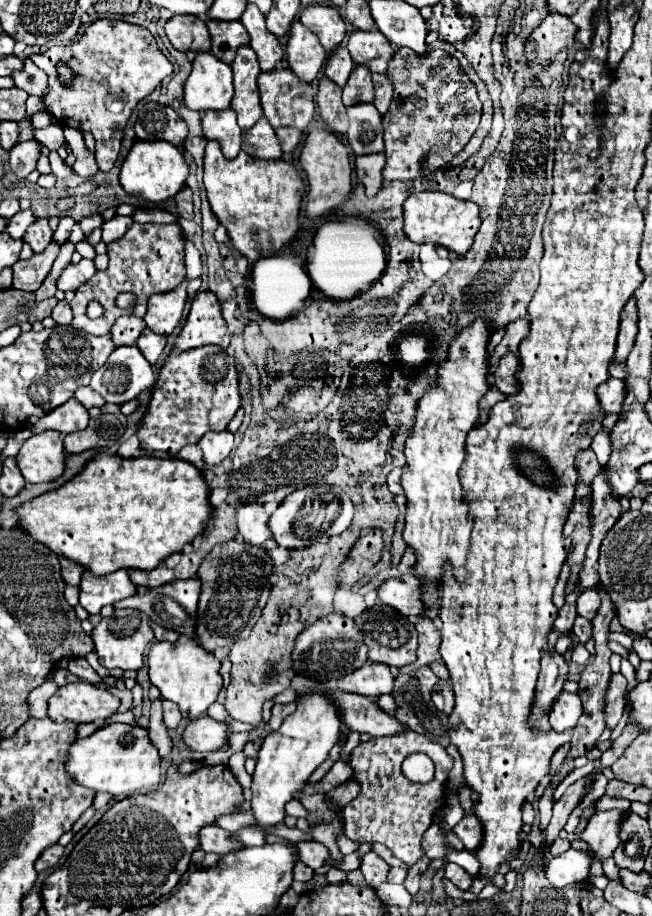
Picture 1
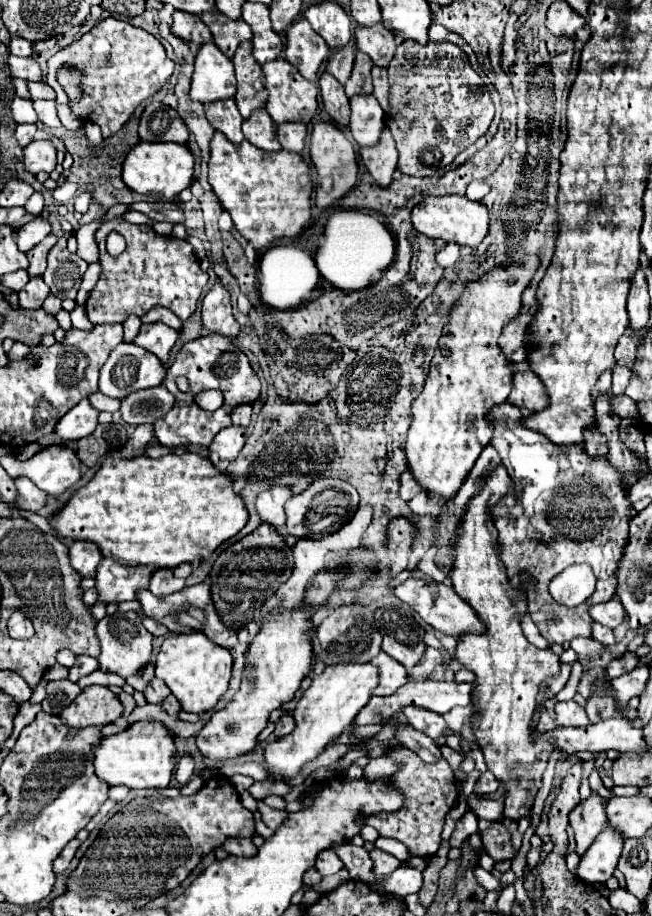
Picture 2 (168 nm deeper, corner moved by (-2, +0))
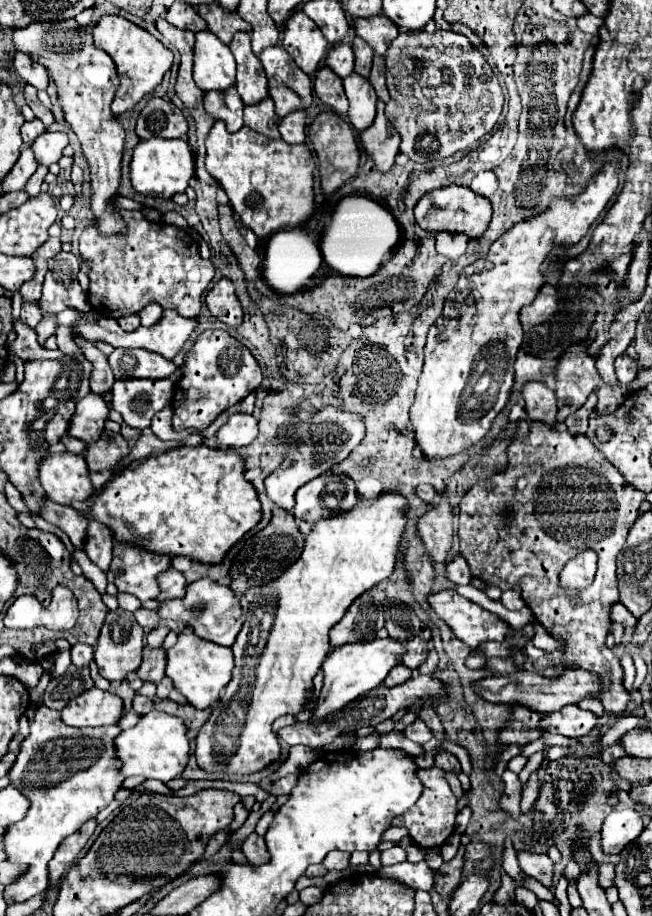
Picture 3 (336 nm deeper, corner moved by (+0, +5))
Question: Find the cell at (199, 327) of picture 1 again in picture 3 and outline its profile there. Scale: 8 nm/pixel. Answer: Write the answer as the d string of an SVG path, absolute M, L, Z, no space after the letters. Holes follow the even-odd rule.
M229 278L217 280L213 284L213 288L207 292L205 302L217 320L221 320L229 326L239 326L243 322L241 304L235 296L235 288L233 288L233 282Z

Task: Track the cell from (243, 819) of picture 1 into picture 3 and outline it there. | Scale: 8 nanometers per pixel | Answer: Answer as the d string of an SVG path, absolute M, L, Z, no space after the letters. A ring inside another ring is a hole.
M401 862L401 864L395 864L395 866L385 866L381 870L381 876L393 876L413 890L427 890L429 892L435 884L437 870L429 868L427 862L417 862L417 864Z

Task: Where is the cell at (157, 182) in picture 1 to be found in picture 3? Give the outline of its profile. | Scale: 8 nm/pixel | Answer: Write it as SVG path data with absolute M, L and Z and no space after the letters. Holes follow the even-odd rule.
M149 138L141 140L133 150L131 160L131 184L143 196L171 198L173 194L185 192L189 180L195 174L193 152L185 140L165 140L165 138Z

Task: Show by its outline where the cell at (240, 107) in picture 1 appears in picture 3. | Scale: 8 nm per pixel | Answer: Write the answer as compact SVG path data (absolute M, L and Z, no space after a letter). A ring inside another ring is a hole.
M237 32L229 44L237 60L237 90L243 104L255 104L267 98L267 76L259 58L251 52L251 36L247 32Z

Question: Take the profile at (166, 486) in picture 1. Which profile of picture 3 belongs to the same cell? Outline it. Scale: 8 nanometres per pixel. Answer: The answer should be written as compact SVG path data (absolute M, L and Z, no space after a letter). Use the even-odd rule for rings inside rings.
M199 444L181 446L161 456L153 456L141 462L135 470L125 470L111 478L103 494L95 498L89 518L107 524L119 542L133 542L157 554L189 556L205 564L219 564L225 554L259 524L261 502L253 484L245 480L245 460L235 450L225 452Z

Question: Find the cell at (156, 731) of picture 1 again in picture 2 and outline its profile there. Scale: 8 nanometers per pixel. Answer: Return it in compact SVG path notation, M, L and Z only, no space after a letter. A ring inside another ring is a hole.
M153 679L143 693L145 693L145 699L147 699L149 703L153 703L153 705L161 705L163 699L171 695L171 691L167 689L167 685L165 685L161 679Z

